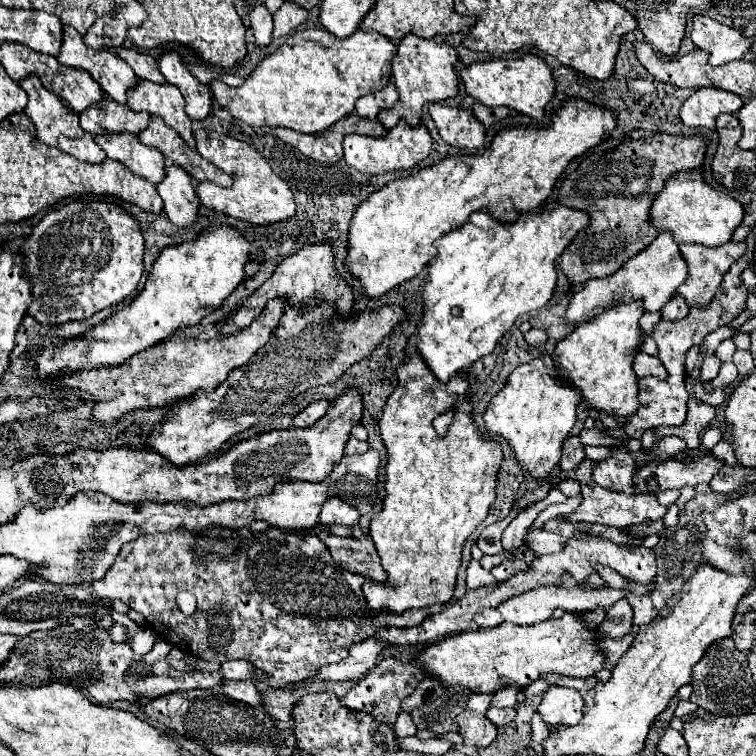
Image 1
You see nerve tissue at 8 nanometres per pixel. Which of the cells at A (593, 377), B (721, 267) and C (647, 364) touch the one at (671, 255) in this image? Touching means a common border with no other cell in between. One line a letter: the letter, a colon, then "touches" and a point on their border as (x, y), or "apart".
A: touches (608, 308)
B: touches (686, 267)
C: apart

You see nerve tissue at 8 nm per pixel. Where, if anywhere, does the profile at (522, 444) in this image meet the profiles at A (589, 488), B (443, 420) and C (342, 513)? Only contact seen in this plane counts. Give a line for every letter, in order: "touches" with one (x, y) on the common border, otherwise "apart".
A: apart
B: apart
C: apart

